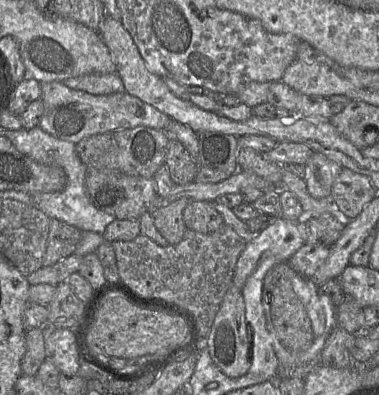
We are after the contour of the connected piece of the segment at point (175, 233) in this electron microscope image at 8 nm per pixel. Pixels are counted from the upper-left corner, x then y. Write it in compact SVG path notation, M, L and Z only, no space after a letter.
M180 198L149 211L155 227L170 245L178 244L183 238L186 230L183 211L189 202L188 198Z

